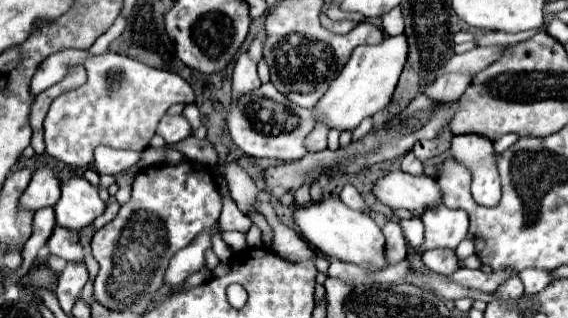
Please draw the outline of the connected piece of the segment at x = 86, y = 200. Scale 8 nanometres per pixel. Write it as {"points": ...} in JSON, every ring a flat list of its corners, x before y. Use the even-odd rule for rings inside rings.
{"points":[[72,177,62,183,62,197,56,203,56,223,70,231,80,231,104,213,106,203,98,197,98,189,84,177]]}

